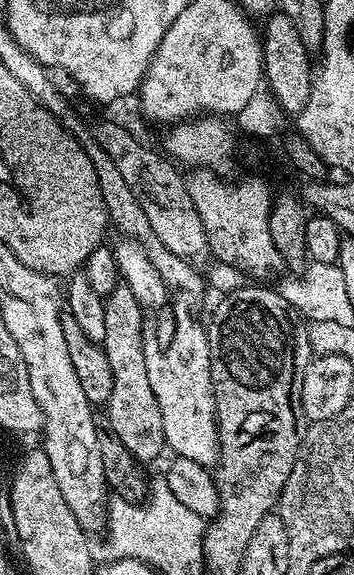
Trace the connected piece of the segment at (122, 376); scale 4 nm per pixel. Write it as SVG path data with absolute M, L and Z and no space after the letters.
M120 284L111 294L105 295L104 340L100 343L102 353L108 356L108 366L112 368L112 396L104 407L110 421L109 433L120 436L120 444L139 464L147 464L161 450L167 449L164 436L164 419L160 417L160 404L156 404L156 392L148 381L146 363L147 343L142 343L142 316L144 310L132 296L131 288Z

